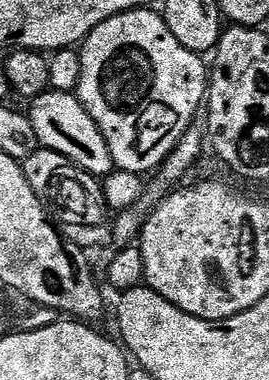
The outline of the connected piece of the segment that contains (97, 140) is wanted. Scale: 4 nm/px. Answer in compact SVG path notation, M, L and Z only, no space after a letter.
M46 90L37 99L31 100L29 107L32 108L27 108L26 114L34 125L37 144L43 150L62 153L62 157L97 177L106 176L113 171L110 149L106 145L106 137L102 137L102 129L94 125L94 117L86 113L73 92Z

